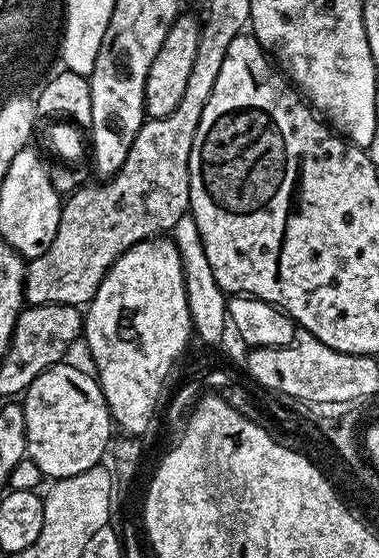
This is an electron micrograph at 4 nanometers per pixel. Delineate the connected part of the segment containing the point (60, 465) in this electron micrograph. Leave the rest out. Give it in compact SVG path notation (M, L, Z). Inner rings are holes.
M69 363L52 364L23 393L28 459L39 466L42 477L53 480L83 474L83 470L98 467L110 451L112 432L115 432L96 375L89 373L88 376L83 369Z

